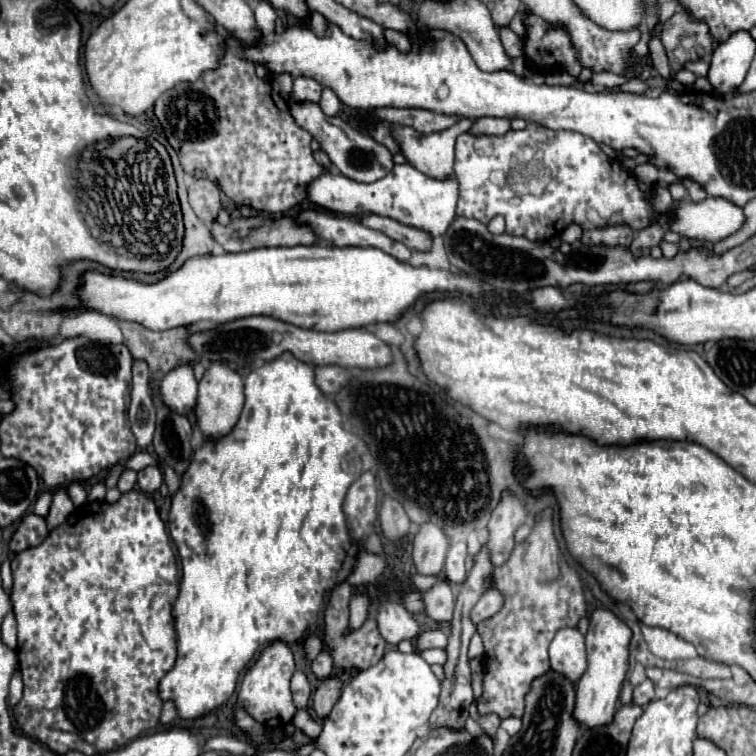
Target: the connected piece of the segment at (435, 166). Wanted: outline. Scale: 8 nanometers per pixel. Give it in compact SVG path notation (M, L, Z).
M461 118L457 128L437 134L421 134L409 126L391 124L391 136L399 144L401 154L427 176L449 178L453 174L453 148L455 138L471 128L471 120Z

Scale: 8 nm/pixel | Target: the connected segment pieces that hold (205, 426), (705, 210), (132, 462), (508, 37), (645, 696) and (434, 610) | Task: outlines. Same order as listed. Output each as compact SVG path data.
M215 360L199 380L199 398L197 398L197 424L203 436L225 436L233 424L237 424L237 416L243 408L243 380L225 360Z
M705 198L701 202L675 202L673 206L675 224L671 226L673 232L693 238L693 240L707 240L719 242L725 236L731 236L741 228L745 216L741 208L729 204L729 200L721 198Z
M135 452L123 466L139 472L141 468L145 468L145 466L149 466L149 464L157 464L157 458L153 458L153 456L147 454L147 452Z
M503 26L499 28L499 36L501 36L501 42L503 42L503 48L509 56L517 58L523 54L523 48L525 48L525 42L523 38L519 38L515 32L511 32L509 26Z
M649 678L645 682L641 682L639 686L635 686L635 690L633 690L633 702L635 704L645 706L653 698L655 698L655 686L653 686L653 682Z
M447 580L433 586L423 596L425 596L425 606L427 606L427 616L431 620L437 622L437 620L451 620L453 618L455 598L453 598L453 592L451 592Z

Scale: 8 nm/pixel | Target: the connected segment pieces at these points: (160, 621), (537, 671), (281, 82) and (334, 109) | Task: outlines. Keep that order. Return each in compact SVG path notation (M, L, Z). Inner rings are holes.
M131 490L121 494L121 498L115 504L87 502L75 508L61 526L51 530L49 536L39 546L19 552L11 562L11 572L13 572L11 602L17 618L17 658L19 658L19 672L23 678L23 698L17 706L13 706L13 716L17 726L23 730L23 734L37 742L49 746L53 734L49 734L47 730L61 730L61 732L75 732L85 742L95 746L99 752L111 752L125 746L129 740L137 738L141 732L153 730L159 724L163 700L159 698L157 688L161 678L175 666L175 658L177 658L177 632L173 622L173 604L179 594L179 582L177 582L177 562L169 544L165 524L157 512L155 502L145 496L147 496L145 492Z
M547 508L545 512L537 516L531 534L523 542L515 544L509 560L501 566L495 566L491 578L493 578L493 588L503 594L505 602L495 616L477 624L477 632L483 638L483 644L487 650L483 658L485 680L483 680L483 696L479 700L479 712L481 714L495 712L501 718L523 716L525 692L529 692L531 680L549 670L549 656L547 656L549 642L553 640L559 628L577 626L579 618L585 616L585 608L587 608L585 598L583 598L583 582L579 574L567 564L563 552L559 550L559 544L553 532L553 510L551 508Z
M277 74L275 78L273 78L273 90L275 92L279 92L285 100L287 100L287 104L289 104L289 88L293 86L293 78L289 76L289 74Z
M323 88L323 96L321 96L319 106L321 106L321 110L323 110L327 116L335 116L335 114L339 112L341 102L339 102L337 94L335 94L331 88Z

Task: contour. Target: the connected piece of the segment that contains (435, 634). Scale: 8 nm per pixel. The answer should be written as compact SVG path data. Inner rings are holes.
M427 630L415 638L417 652L429 650L429 648L445 648L445 646L447 646L447 634L443 634L441 630Z

